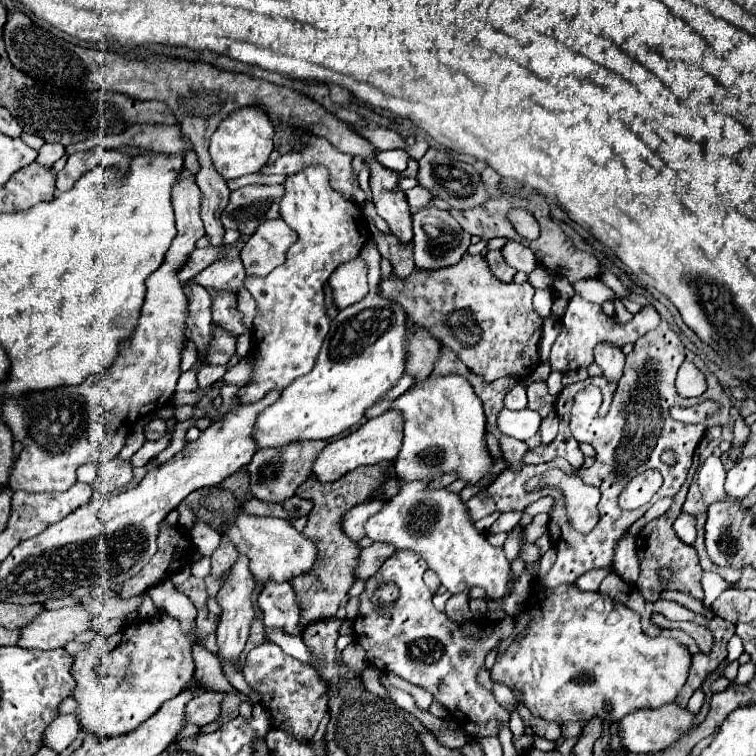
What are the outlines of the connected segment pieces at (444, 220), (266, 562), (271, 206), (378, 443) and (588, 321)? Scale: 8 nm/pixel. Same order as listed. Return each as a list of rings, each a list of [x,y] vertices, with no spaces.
[[[426,206],[420,208],[412,218],[414,218],[414,260],[418,268],[436,270],[456,264],[468,250],[470,234],[466,234],[448,212],[438,210],[436,206]]]
[[[212,490],[202,500],[202,504],[208,510],[228,510],[230,526],[228,526],[226,534],[230,536],[230,540],[238,548],[238,552],[248,554],[250,570],[262,588],[266,586],[266,582],[290,582],[296,576],[312,572],[312,568],[316,564],[316,556],[318,556],[316,542],[310,538],[304,538],[304,534],[298,532],[290,520],[286,522],[284,518],[258,518],[258,516],[238,514],[240,506],[236,506],[234,496],[224,490]]]
[[[244,186],[230,194],[230,202],[220,214],[224,230],[252,234],[268,218],[278,218],[278,200],[282,186]]]
[[[388,410],[376,418],[370,418],[368,422],[364,422],[358,430],[350,432],[348,436],[332,440],[322,450],[322,454],[316,458],[316,464],[312,468],[312,476],[316,476],[320,482],[332,482],[358,466],[378,464],[382,460],[396,460],[400,446],[402,446],[402,412]]]
[[[574,296],[566,308],[566,314],[562,316],[562,330],[552,346],[550,354],[550,368],[558,372],[568,372],[576,368],[586,368],[592,364],[592,334],[598,334],[598,318],[600,318],[602,308],[600,304],[584,302],[580,296]]]

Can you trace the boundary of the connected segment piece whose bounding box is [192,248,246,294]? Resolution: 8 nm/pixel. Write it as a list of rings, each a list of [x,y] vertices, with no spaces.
[[[230,248],[224,262],[214,262],[208,266],[208,270],[200,272],[196,278],[192,278],[194,284],[200,284],[202,288],[216,290],[216,292],[238,292],[244,288],[244,268],[240,262],[240,248]]]

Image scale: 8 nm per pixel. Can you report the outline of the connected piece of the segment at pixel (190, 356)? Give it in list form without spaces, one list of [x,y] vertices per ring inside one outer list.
[[[188,342],[188,346],[184,348],[184,358],[182,358],[182,370],[192,370],[198,364],[198,354],[196,348],[192,346],[192,342]]]

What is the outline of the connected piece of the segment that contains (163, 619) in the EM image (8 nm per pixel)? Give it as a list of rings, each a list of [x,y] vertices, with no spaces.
[[[158,612],[156,616],[140,622],[140,626],[126,626],[118,634],[110,636],[108,644],[114,644],[114,648],[108,652],[108,656],[106,656],[106,636],[98,636],[96,640],[92,640],[88,650],[74,654],[74,668],[72,668],[72,674],[78,682],[72,698],[80,702],[80,710],[76,714],[82,730],[108,738],[126,734],[136,726],[140,726],[144,720],[148,720],[166,700],[178,696],[194,680],[196,668],[192,658],[192,646],[196,642],[200,642],[198,628],[186,634],[180,626],[180,620],[164,612]]]

